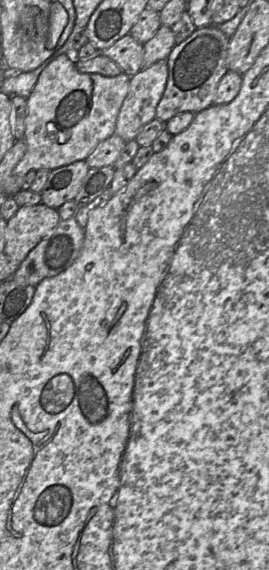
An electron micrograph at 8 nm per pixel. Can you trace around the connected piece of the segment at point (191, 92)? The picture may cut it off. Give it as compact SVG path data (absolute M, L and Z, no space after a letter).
M218 25L197 28L184 41L177 43L166 61L168 79L162 98L156 107L156 119L165 123L174 116L190 112L198 114L214 104L217 86L227 73L227 49L230 38Z

